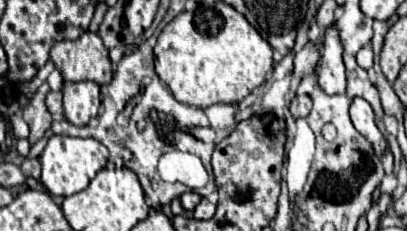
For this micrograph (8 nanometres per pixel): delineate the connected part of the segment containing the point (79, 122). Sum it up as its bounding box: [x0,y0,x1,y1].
[63,82,101,126]

